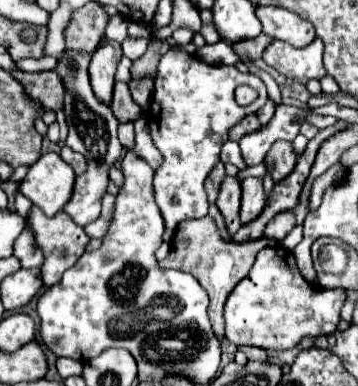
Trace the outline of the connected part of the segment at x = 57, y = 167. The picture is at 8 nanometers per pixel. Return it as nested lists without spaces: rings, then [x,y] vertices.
[[[44,153],[20,183],[20,193],[54,217],[70,201],[74,189],[74,171],[58,153]]]

